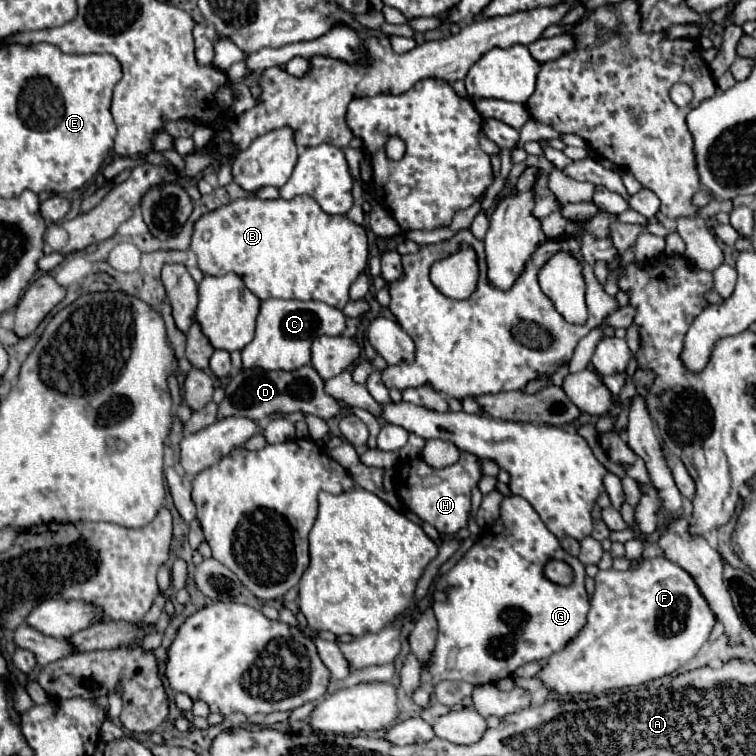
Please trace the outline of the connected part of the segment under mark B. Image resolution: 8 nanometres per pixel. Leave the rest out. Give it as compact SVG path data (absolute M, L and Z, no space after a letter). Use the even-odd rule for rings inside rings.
M303 194L291 200L259 200L239 198L205 216L195 224L191 250L197 254L199 268L209 276L223 276L235 272L243 284L259 298L283 298L283 300L321 300L329 306L343 310L349 302L349 286L359 274L367 270L367 234L363 226L351 222L345 216L333 216L319 208L319 204Z

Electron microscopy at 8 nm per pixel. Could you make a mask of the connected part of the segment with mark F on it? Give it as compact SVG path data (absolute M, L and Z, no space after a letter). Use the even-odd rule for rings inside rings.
M665 556L643 558L625 572L615 568L599 570L595 576L595 592L589 602L591 610L585 628L563 650L551 654L547 664L537 672L537 678L543 682L543 686L561 696L598 696L615 688L639 686L649 680L673 674L679 666L689 662L709 640L709 632L717 622L693 578Z

